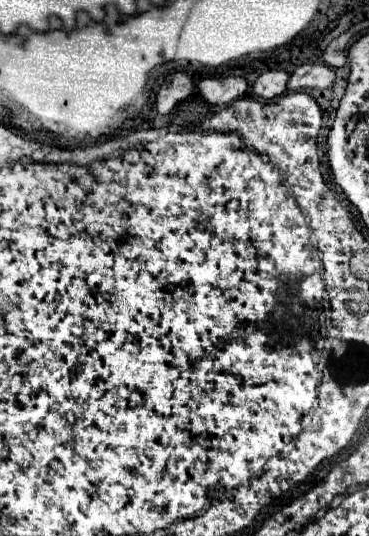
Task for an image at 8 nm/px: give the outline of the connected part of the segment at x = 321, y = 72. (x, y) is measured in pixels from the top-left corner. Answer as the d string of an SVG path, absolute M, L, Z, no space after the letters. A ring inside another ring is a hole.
M307 63L307 65L299 65L293 71L287 87L289 87L289 91L299 91L299 89L305 89L305 87L327 89L333 83L333 79L335 79L335 75L327 65Z

